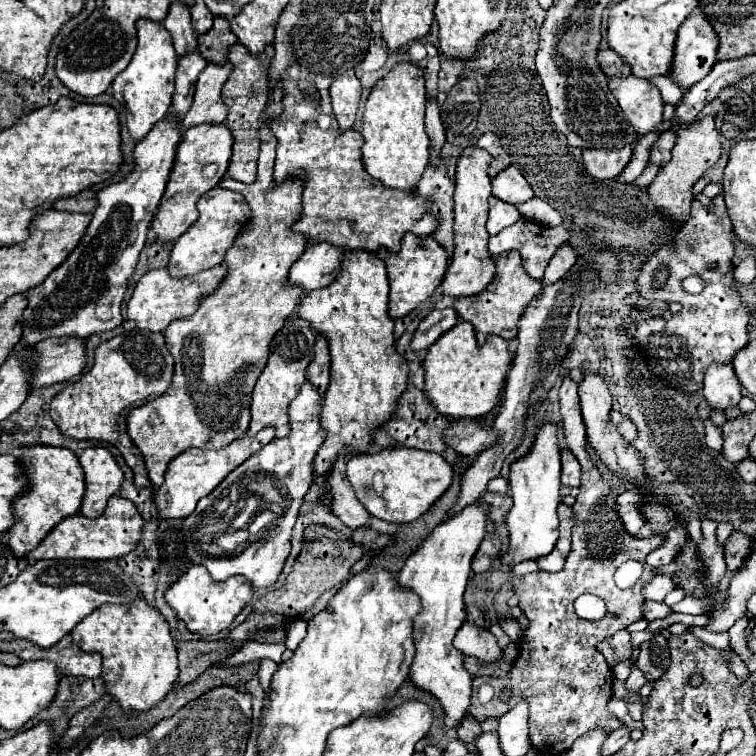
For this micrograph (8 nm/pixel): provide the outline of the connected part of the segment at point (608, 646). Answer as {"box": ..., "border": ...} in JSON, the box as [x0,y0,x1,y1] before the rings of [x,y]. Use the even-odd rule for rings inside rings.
{"box":[596,630,632,668],"border":[[[620,630],[614,636],[602,640],[596,644],[598,652],[604,654],[606,662],[610,668],[614,668],[618,662],[628,660],[632,656],[632,642],[630,642],[630,632],[628,630]]]}

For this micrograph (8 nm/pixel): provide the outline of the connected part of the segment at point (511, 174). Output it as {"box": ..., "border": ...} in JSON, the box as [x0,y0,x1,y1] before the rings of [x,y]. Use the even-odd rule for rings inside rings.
{"box":[492,166,534,206],"border":[[[508,166],[496,178],[492,178],[492,194],[514,206],[528,202],[534,196],[526,178],[514,166]]]}

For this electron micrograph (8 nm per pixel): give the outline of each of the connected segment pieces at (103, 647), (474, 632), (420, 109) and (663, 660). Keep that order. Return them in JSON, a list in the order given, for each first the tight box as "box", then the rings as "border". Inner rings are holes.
[{"box":[70,598,178,712],"border":[[[140,598],[132,606],[108,604],[94,610],[76,624],[70,636],[84,652],[98,652],[102,656],[100,676],[106,692],[126,712],[146,712],[154,708],[178,680],[178,650],[170,636],[170,628],[160,612]]]},{"box":[454,622,502,662],"border":[[[464,622],[454,638],[454,646],[462,650],[466,656],[476,656],[484,662],[494,662],[502,656],[502,648],[498,646],[494,634],[490,630],[480,630],[474,622]]]},{"box":[362,62,430,190],"border":[[[412,62],[396,64],[372,88],[362,116],[364,168],[388,188],[414,190],[430,156],[430,140],[424,132],[424,70]]]},{"box":[636,634,670,682],"border":[[[656,634],[652,640],[640,644],[640,652],[636,658],[636,666],[644,672],[648,682],[658,680],[670,664],[668,640],[662,634]]]}]

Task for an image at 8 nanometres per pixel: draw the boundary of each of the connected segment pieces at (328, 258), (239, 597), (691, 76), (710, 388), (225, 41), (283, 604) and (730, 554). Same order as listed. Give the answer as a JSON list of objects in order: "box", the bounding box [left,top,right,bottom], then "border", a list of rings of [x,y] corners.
[{"box":[290,242,344,292],"border":[[[328,242],[308,244],[306,252],[290,270],[290,284],[302,286],[308,292],[330,286],[330,282],[336,280],[336,274],[340,274],[340,258],[344,258],[342,248]]]},{"box":[166,566,254,636],"border":[[[192,566],[182,578],[166,590],[166,602],[176,610],[178,618],[184,620],[186,628],[200,636],[212,636],[226,630],[242,608],[252,600],[254,588],[246,578],[232,576],[224,582],[214,582],[204,566]]]},{"box":[670,6,718,90],"border":[[[696,6],[696,10],[692,10],[692,14],[678,30],[670,78],[682,90],[688,90],[696,82],[700,82],[700,78],[704,78],[716,64],[716,46],[718,38],[712,30],[712,24],[708,22],[708,18],[704,18],[704,10]]]},{"box":[704,364,742,408],"border":[[[712,364],[704,374],[704,396],[708,404],[714,408],[730,408],[736,406],[742,398],[742,384],[738,382],[732,364]]]},{"box":[198,16,238,64],"border":[[[216,16],[212,30],[198,36],[198,50],[212,64],[226,64],[228,48],[236,42],[238,42],[238,38],[232,34],[230,22],[226,18]]]},{"box":[254,526,364,616],"border":[[[310,526],[306,530],[306,542],[302,546],[302,552],[296,558],[294,568],[288,574],[284,586],[278,590],[270,590],[266,596],[262,596],[256,602],[254,612],[270,610],[270,612],[278,612],[284,616],[298,616],[310,610],[320,594],[338,586],[342,578],[350,574],[350,568],[354,566],[356,560],[362,558],[362,554],[364,554],[362,548],[356,546],[350,538],[346,538],[342,532],[326,528],[326,526]]]},{"box":[724,530,750,570],"border":[[[736,530],[730,534],[730,538],[724,544],[726,550],[726,566],[728,570],[740,570],[744,564],[748,552],[750,552],[750,538],[744,538],[744,534],[736,534]]]}]

